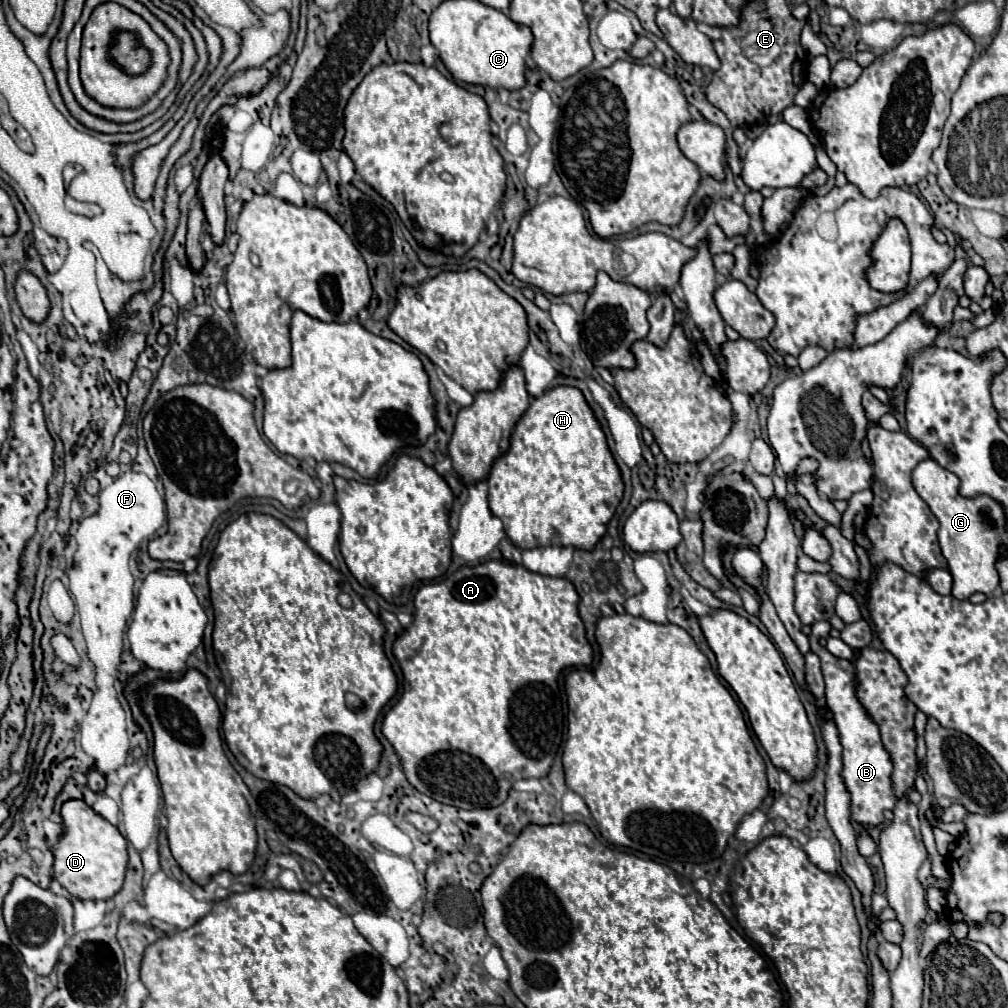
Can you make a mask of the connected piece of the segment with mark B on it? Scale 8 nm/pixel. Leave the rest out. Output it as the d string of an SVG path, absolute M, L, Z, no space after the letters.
M819 621L811 625L809 635L810 648L821 659L821 671L825 677L825 695L827 695L827 707L833 713L833 721L839 731L839 739L843 745L843 783L851 795L851 819L859 823L861 827L877 827L883 823L883 811L893 809L897 799L891 789L891 771L893 763L889 753L885 751L879 727L867 717L867 711L861 707L861 703L855 697L853 687L853 663L845 659L833 657L825 647L819 645L820 632L827 632L823 637L829 637L832 626L828 621Z

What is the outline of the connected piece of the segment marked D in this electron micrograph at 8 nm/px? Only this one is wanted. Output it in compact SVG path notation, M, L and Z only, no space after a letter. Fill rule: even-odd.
M67 799L61 805L63 833L53 845L55 879L79 899L109 899L125 879L127 841L115 825L95 813L83 799Z

